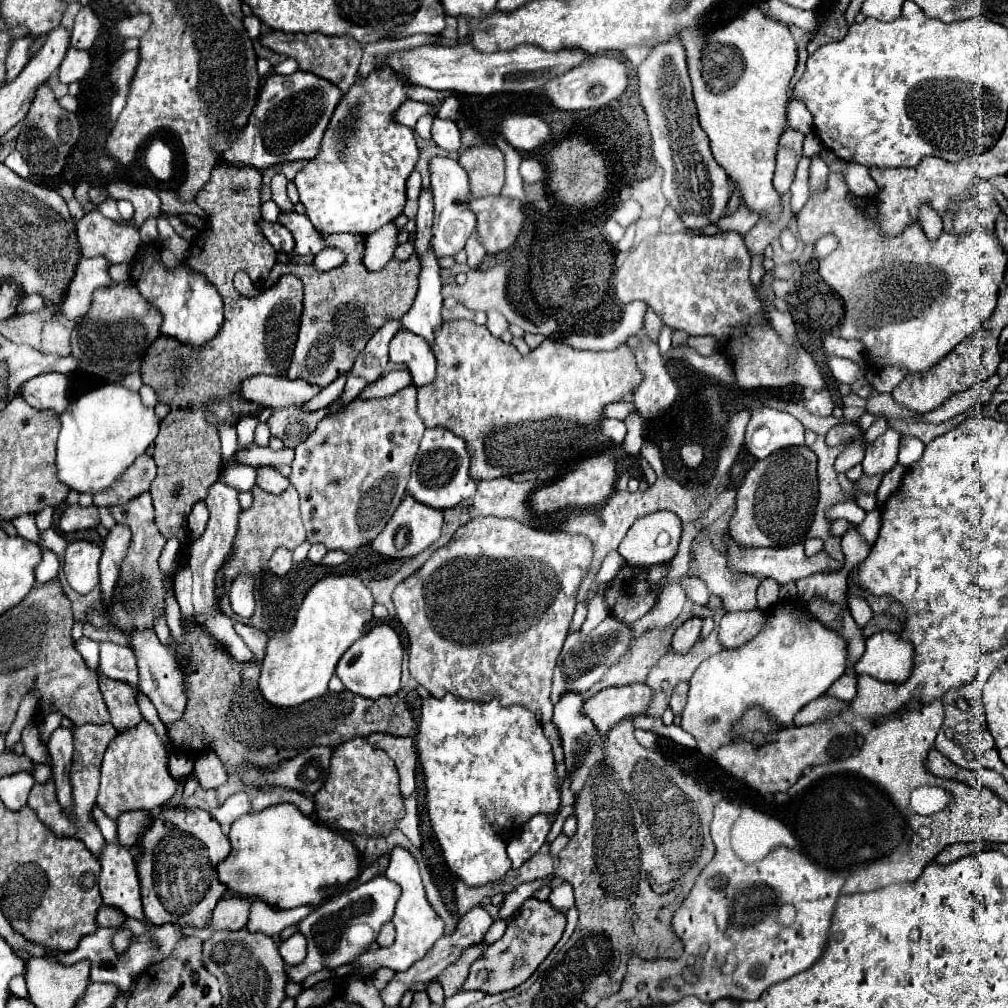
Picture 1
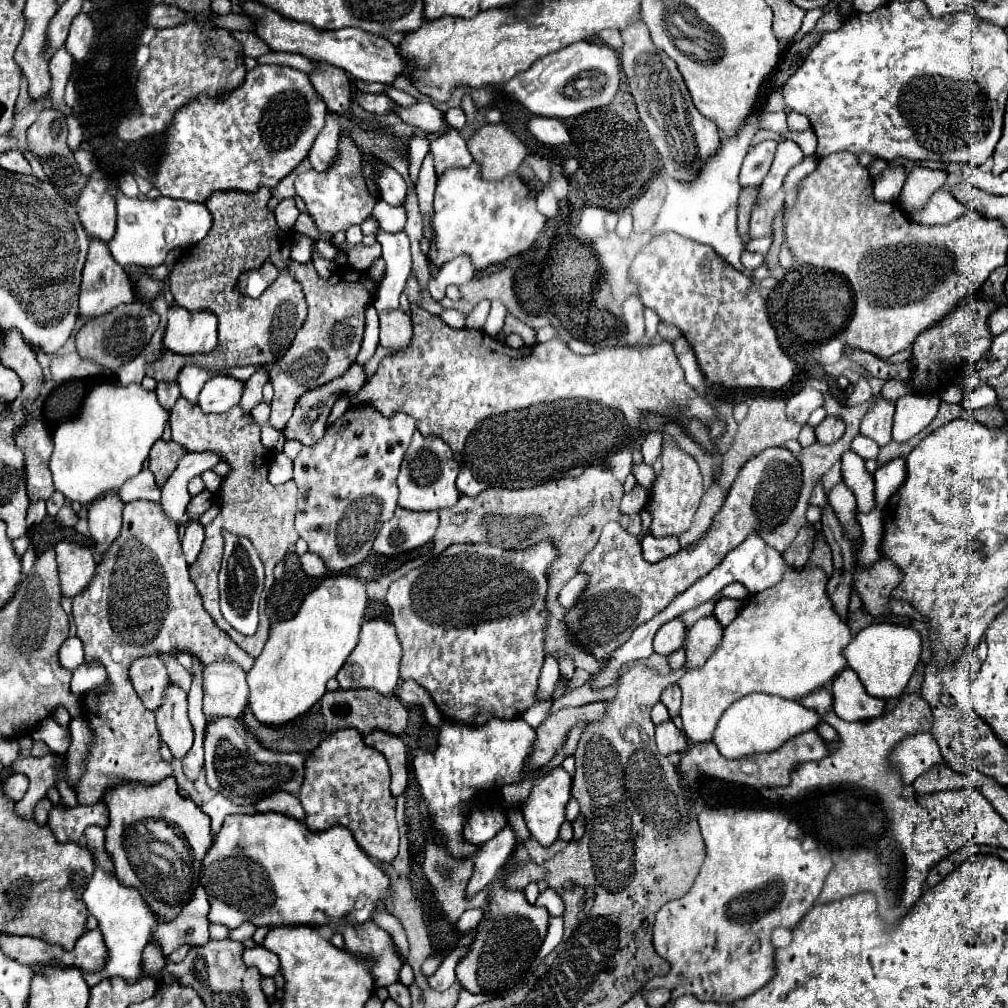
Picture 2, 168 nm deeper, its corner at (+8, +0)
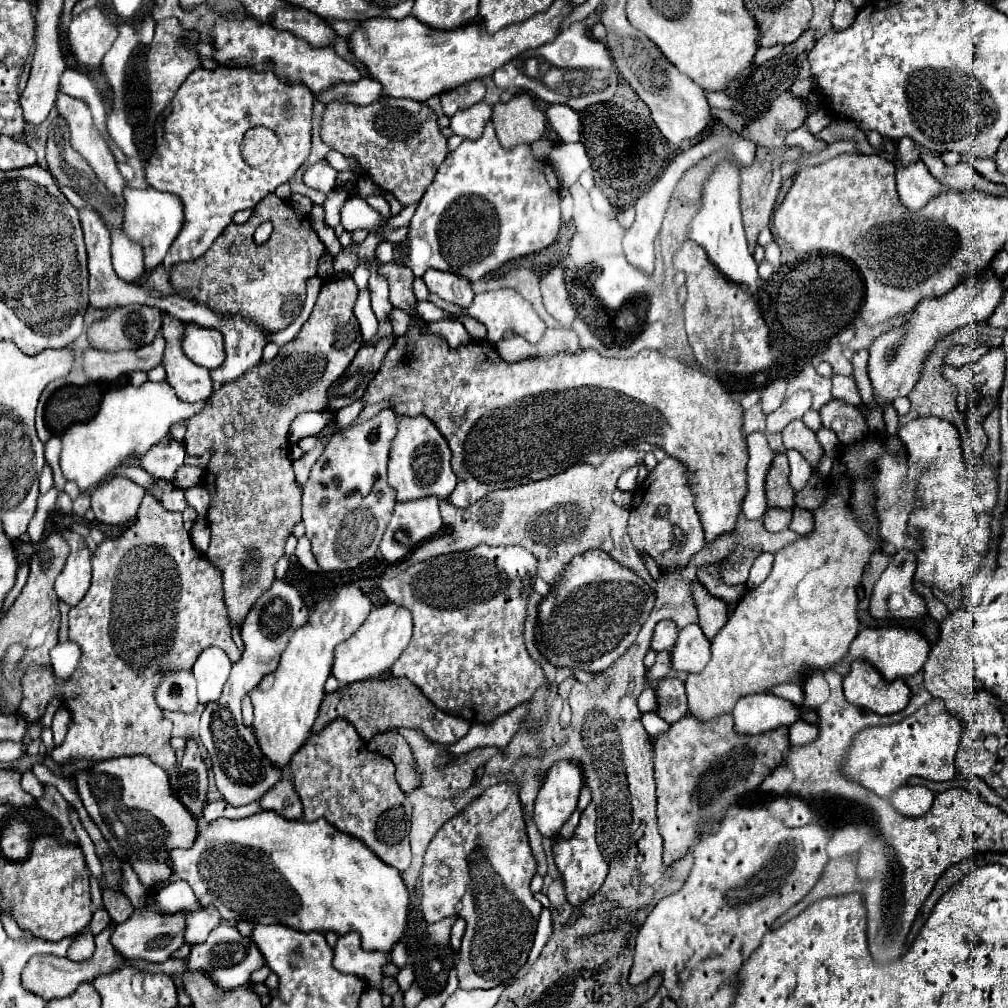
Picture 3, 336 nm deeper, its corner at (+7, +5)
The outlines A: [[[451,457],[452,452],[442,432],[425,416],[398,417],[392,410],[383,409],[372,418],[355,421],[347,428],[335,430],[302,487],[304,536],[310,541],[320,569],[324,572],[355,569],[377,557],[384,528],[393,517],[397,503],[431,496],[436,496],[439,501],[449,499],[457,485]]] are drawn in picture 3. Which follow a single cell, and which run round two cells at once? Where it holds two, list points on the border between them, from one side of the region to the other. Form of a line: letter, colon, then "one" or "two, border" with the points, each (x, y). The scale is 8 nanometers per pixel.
A: two, border (398, 417), (397, 431), (388, 451), (387, 463), (387, 482), (395, 490), (397, 502)

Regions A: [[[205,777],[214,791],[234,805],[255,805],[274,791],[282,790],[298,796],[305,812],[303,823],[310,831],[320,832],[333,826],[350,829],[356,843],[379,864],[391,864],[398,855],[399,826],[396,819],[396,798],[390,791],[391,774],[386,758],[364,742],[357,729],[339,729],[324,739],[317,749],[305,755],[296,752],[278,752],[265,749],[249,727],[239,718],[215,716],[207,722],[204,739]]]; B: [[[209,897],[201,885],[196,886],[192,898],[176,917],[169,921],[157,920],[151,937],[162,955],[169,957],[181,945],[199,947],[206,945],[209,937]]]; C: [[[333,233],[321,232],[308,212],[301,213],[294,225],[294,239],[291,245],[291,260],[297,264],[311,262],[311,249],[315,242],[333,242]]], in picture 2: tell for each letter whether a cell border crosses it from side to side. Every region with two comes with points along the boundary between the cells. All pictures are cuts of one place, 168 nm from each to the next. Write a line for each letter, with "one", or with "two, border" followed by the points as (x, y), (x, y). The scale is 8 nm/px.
A: two, border (306, 755), (303, 765), (303, 781), (296, 794)
B: one
C: two, border (294, 231), (309, 236), (314, 242)

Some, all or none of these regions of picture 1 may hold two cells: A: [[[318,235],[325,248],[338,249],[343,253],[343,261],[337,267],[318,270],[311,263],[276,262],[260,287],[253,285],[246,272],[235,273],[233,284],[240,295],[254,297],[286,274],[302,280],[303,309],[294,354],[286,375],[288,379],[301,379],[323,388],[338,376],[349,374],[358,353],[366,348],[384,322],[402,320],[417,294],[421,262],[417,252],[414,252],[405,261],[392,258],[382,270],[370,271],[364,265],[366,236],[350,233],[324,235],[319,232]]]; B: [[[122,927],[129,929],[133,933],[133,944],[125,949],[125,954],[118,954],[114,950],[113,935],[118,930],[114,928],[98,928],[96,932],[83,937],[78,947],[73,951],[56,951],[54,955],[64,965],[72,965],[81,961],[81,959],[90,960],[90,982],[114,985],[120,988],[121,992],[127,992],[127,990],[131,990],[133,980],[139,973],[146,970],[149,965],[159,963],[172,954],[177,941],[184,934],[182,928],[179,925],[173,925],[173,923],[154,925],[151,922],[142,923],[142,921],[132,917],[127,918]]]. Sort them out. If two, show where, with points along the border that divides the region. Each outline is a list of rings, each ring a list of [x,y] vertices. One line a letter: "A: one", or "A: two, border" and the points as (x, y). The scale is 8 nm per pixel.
A: one
B: one

